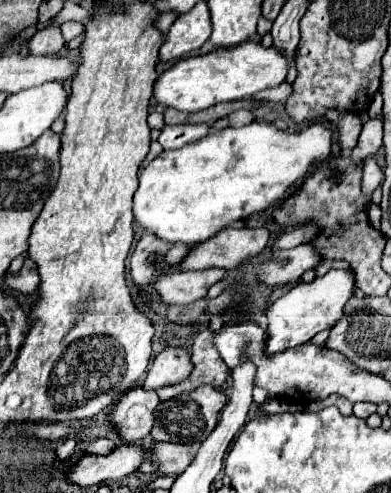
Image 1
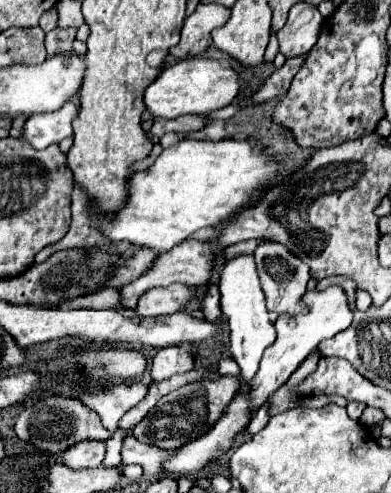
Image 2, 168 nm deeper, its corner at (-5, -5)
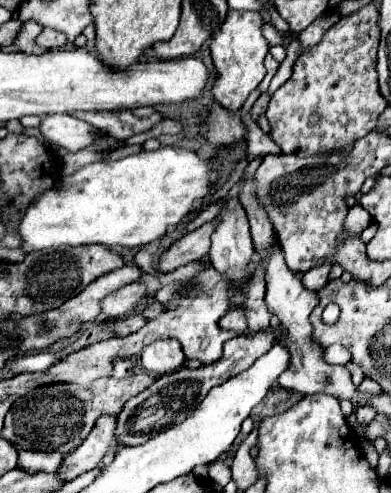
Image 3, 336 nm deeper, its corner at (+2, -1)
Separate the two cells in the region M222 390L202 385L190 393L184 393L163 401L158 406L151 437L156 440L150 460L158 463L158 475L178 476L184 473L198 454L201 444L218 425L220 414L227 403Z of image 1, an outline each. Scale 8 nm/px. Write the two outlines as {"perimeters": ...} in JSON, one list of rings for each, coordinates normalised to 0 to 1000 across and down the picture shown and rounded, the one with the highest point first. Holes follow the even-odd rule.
{"perimeters":[[[[517,781],[486,797],[471,797],[445,809],[417,813],[402,828],[386,886],[399,897],[417,899],[476,903],[504,897],[517,901],[547,874],[550,862],[558,862],[563,840],[581,817],[573,799],[568,791],[550,789],[550,785]]],[[[402,897],[384,933],[404,939],[404,963],[455,966],[486,945],[512,907],[504,897],[476,903]]]]}

